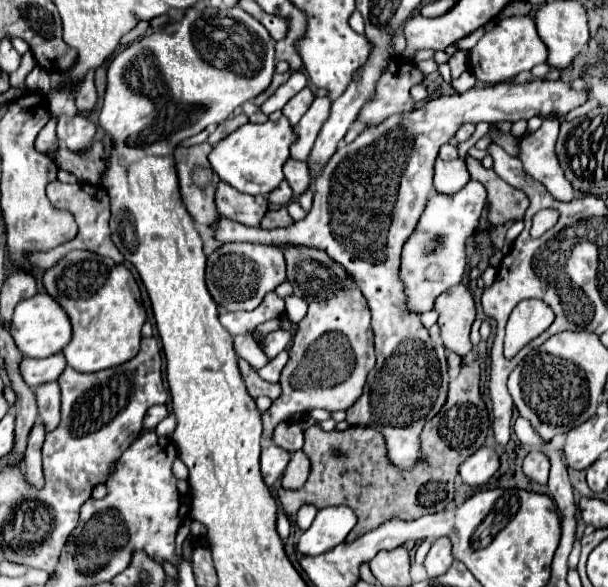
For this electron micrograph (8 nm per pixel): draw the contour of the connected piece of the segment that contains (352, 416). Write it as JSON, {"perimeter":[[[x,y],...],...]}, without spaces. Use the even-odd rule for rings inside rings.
{"perimeter":[[[532,80],[526,84],[512,84],[502,82],[484,88],[472,88],[464,94],[452,96],[438,96],[426,104],[422,104],[414,112],[402,112],[386,118],[380,126],[372,126],[364,130],[354,142],[346,148],[338,148],[336,154],[328,160],[324,170],[314,182],[314,204],[308,216],[300,222],[294,222],[286,228],[250,228],[242,226],[228,218],[218,218],[210,230],[214,232],[214,240],[218,242],[260,242],[260,244],[276,244],[280,248],[286,246],[312,246],[324,250],[338,266],[350,274],[354,284],[360,288],[364,298],[368,300],[372,312],[372,330],[376,342],[376,366],[370,370],[366,386],[358,402],[350,406],[346,412],[346,422],[352,426],[372,426],[380,430],[384,436],[400,436],[400,428],[404,428],[404,464],[396,466],[400,470],[414,468],[422,460],[420,450],[420,432],[428,420],[432,420],[446,402],[448,394],[448,360],[444,346],[432,342],[428,330],[422,326],[418,314],[406,314],[406,296],[404,286],[398,278],[400,268],[400,252],[406,238],[414,232],[418,218],[426,206],[426,198],[434,192],[432,176],[434,176],[434,160],[442,144],[446,144],[462,124],[478,124],[478,122],[516,122],[520,118],[532,116],[566,116],[572,108],[586,102],[588,94],[584,90],[574,90],[566,82],[550,82],[550,80]],[[380,140],[380,148],[368,148]]]}

